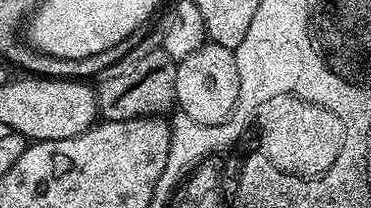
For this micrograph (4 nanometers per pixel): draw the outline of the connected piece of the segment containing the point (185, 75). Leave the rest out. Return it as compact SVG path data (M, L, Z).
M206 41L193 54L177 62L174 87L177 108L187 120L213 129L221 127L242 97L235 50Z

